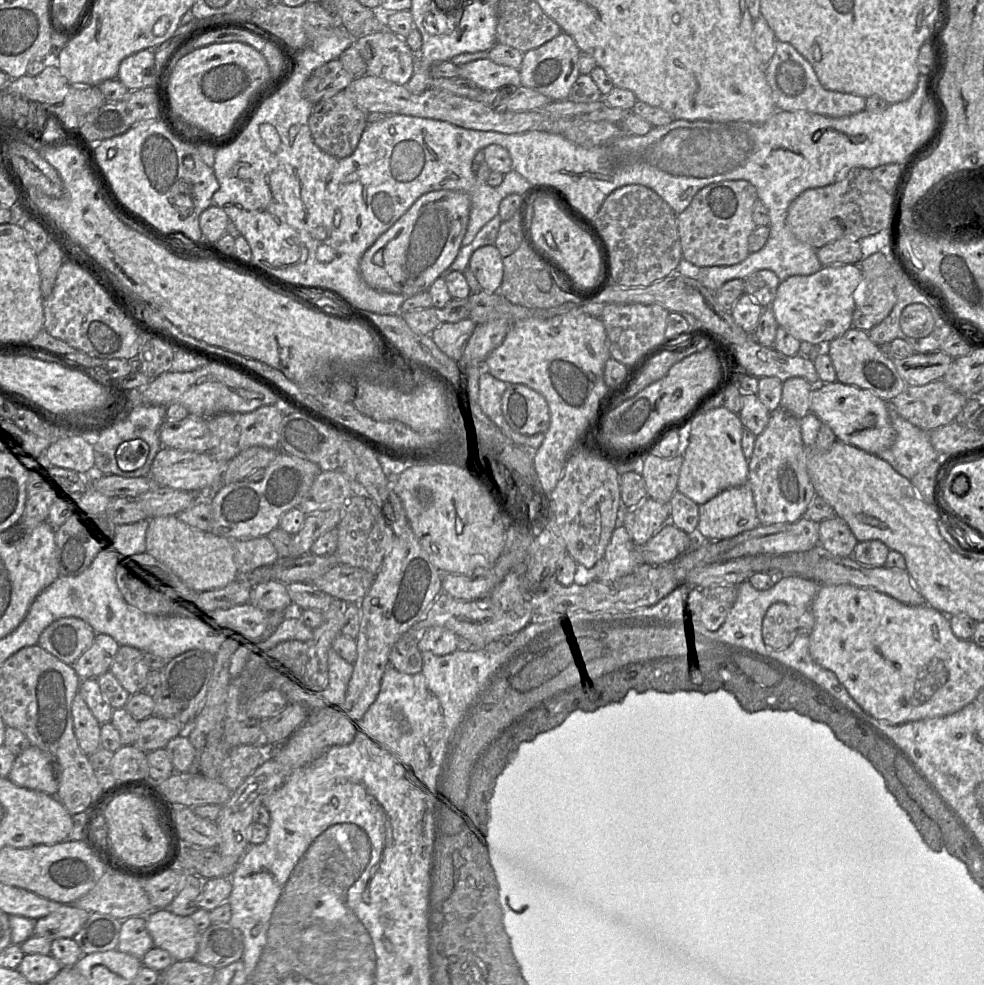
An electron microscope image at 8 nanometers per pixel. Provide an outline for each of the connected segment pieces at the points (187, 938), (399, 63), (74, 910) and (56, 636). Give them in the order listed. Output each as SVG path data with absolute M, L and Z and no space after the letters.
M153 909L146 916L138 917L145 917L154 947L169 952L174 961L194 958L200 932L190 917L176 915L169 909Z
M390 30L362 35L353 44L367 64L367 74L406 85L415 70L415 53Z
M73 904L59 905L47 916L36 920L33 936L50 941L71 939L83 927L89 914Z
M62 618L41 633L38 646L71 666L91 647L95 636L93 629L81 619Z

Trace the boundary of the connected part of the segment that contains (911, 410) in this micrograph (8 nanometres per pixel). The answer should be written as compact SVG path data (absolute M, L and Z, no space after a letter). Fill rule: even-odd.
M938 379L924 386L907 386L892 399L892 406L912 425L931 431L952 423L967 400Z

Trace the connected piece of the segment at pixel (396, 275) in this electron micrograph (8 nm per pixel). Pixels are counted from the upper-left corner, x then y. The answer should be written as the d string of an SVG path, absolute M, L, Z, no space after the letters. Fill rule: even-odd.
M436 190L420 196L386 232L364 252L359 262L362 279L371 288L406 297L425 292L455 260L469 222L471 202L457 190Z

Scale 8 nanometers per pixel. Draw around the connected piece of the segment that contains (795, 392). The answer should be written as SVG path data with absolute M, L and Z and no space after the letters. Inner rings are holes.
M793 377L783 382L780 407L798 419L810 413L810 393L814 386L801 377Z

